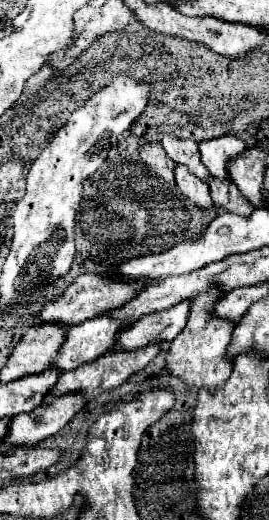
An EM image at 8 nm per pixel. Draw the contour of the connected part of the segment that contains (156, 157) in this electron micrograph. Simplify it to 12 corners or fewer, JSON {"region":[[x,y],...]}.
{"region":[[144,144],[140,158],[162,180],[174,184],[176,164],[160,144]]}

